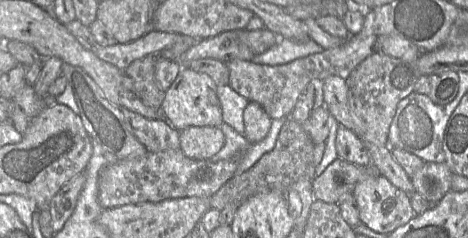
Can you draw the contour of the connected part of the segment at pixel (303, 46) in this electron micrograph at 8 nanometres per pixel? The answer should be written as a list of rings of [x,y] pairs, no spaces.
[[[281,38],[278,43],[261,54],[255,54],[252,62],[263,65],[282,65],[295,59],[322,52],[324,49],[313,39],[295,42]]]

